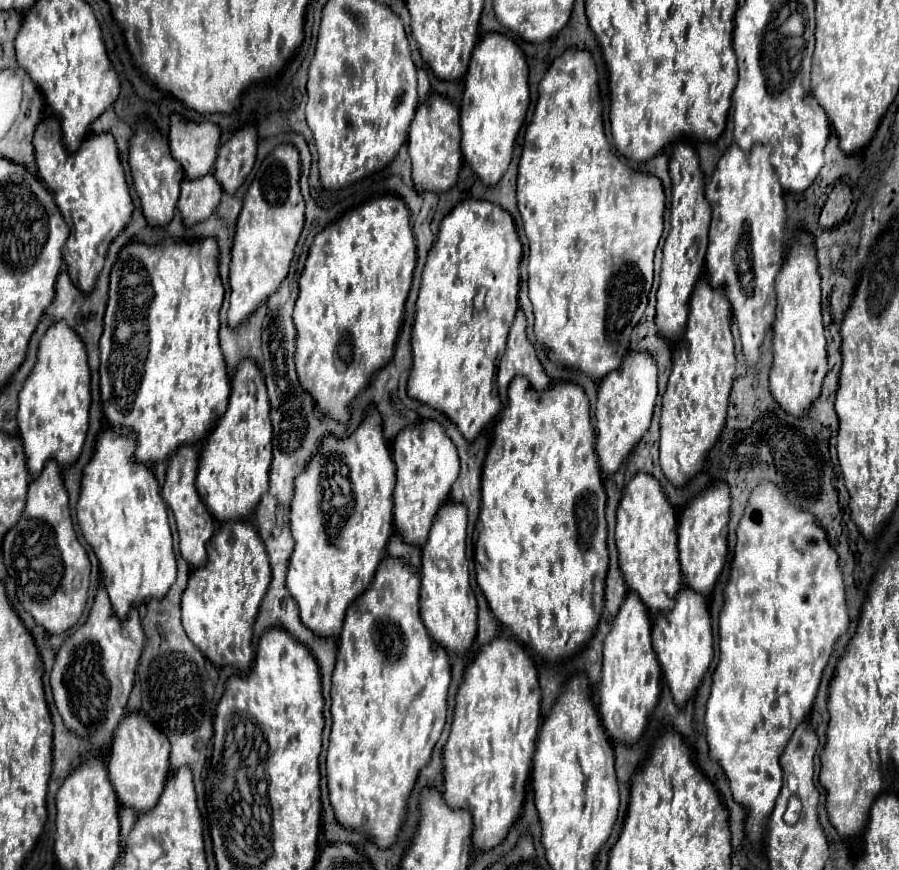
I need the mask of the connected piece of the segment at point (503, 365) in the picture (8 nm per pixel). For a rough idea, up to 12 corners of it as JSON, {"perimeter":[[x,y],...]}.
{"perimeter":[[522,309],[508,333],[498,365],[498,391],[514,375],[524,375],[534,389],[546,389],[546,375],[526,337]]}

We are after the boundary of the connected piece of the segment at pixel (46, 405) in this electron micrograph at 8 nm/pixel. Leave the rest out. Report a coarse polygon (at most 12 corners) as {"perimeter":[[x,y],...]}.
{"perimeter":[[54,321],[18,393],[28,469],[78,459],[90,409],[82,339]]}

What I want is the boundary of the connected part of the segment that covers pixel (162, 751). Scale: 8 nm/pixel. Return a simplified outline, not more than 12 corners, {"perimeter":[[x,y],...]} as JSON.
{"perimeter":[[146,715],[120,721],[108,775],[120,805],[146,813],[170,769]]}

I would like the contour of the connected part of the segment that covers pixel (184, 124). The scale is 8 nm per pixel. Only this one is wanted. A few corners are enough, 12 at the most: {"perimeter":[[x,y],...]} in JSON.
{"perimeter":[[172,113],[168,143],[186,177],[212,171],[220,127]]}

